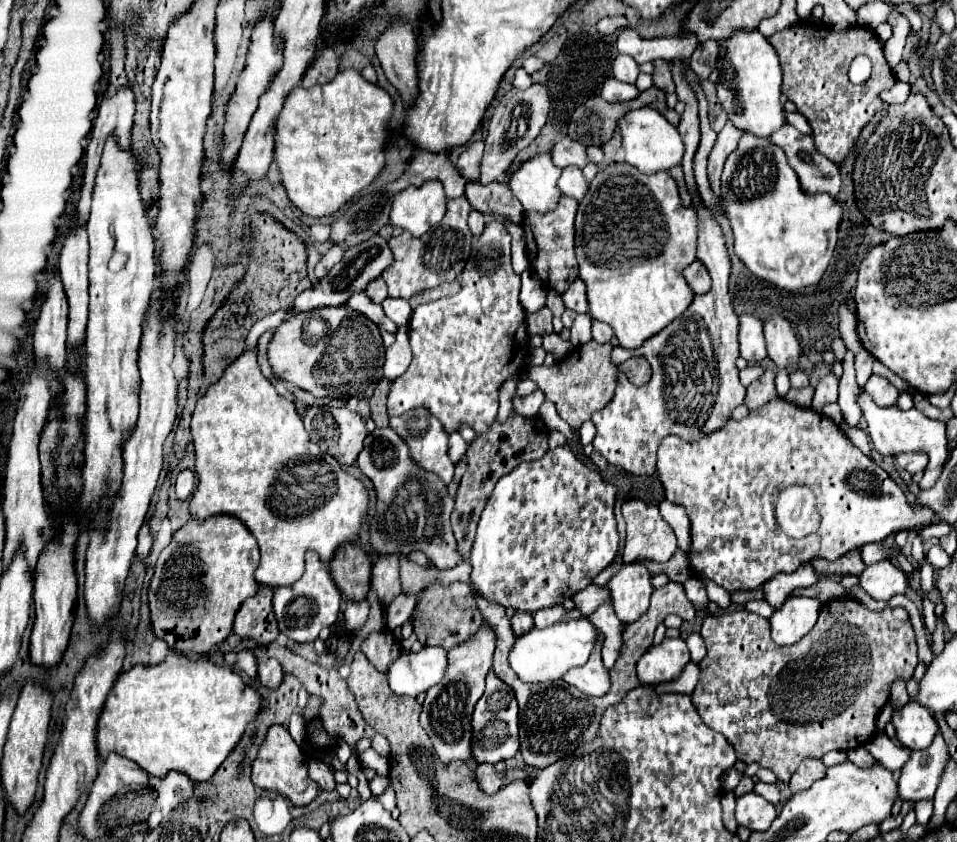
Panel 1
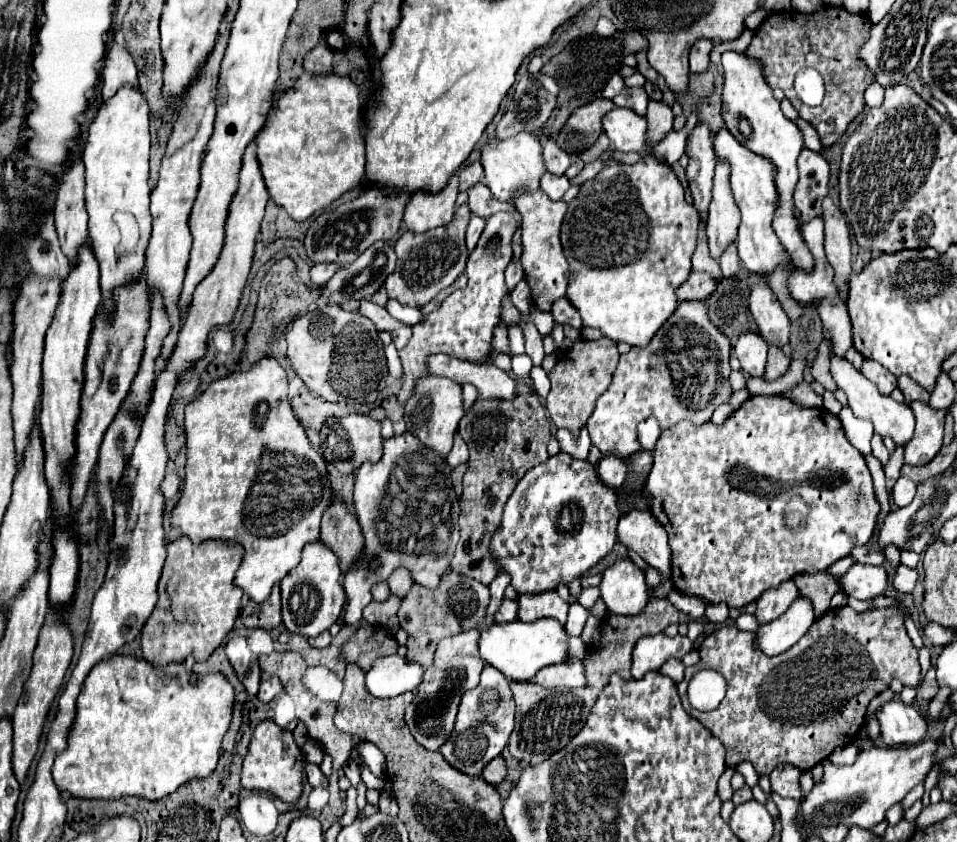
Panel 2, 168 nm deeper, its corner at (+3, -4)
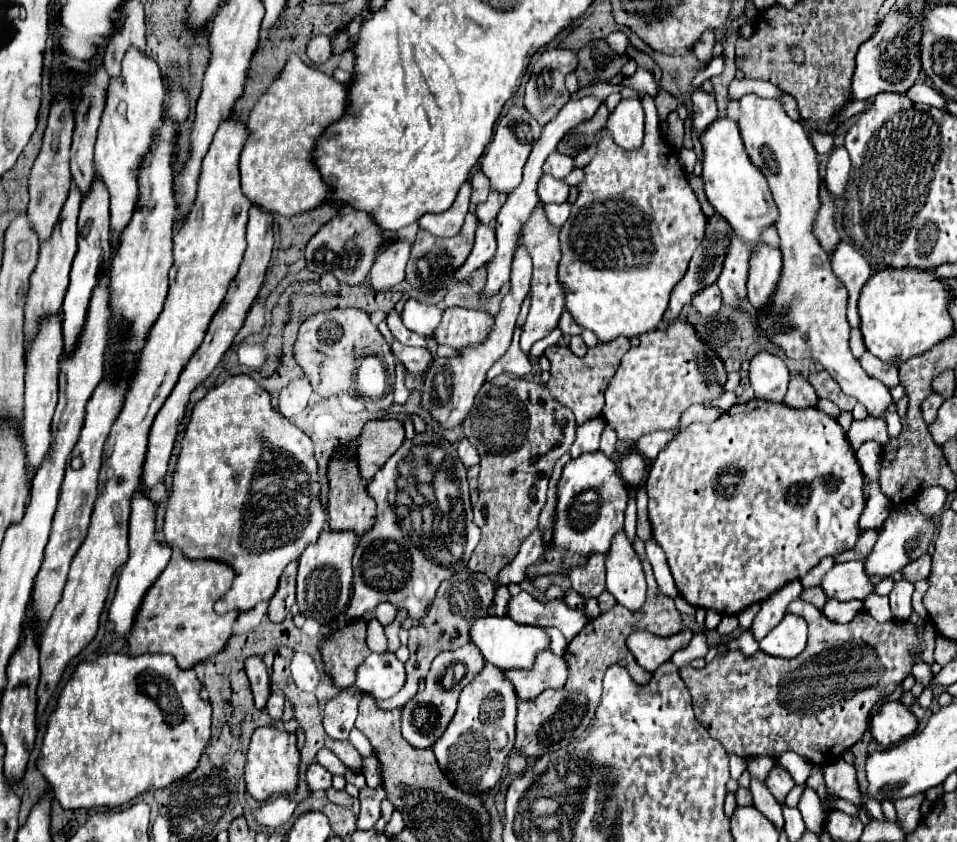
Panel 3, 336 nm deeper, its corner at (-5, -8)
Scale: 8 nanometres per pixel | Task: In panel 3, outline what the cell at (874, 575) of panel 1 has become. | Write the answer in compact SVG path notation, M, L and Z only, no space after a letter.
M850 561L850 563L836 563L824 575L820 587L830 599L864 601L868 595L874 593L876 583L872 577L868 577L868 573L864 573L862 561Z

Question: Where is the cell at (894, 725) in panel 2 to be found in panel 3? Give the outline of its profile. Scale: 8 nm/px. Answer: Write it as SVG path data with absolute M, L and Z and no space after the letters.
M902 701L884 703L870 721L870 731L882 747L896 745L918 729L918 719Z

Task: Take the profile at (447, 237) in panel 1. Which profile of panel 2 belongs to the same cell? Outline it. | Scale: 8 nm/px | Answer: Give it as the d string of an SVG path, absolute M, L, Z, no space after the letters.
M462 205L456 209L450 225L438 227L438 229L422 233L422 235L406 231L396 241L396 245L394 245L396 255L398 255L396 271L392 275L388 275L388 279L384 283L390 299L396 299L408 307L424 307L442 289L446 289L448 285L452 285L456 281L456 277L466 269L468 249L464 243L464 233L466 233L470 215L472 213L470 213L468 205Z

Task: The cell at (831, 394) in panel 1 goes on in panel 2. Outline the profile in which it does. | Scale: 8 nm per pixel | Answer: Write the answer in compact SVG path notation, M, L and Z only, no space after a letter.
M826 391L824 393L824 409L826 411L830 411L832 415L836 415L838 417L838 413L840 413L840 409L842 409L842 405L840 405L840 401L834 397L834 393L830 393L830 391Z

